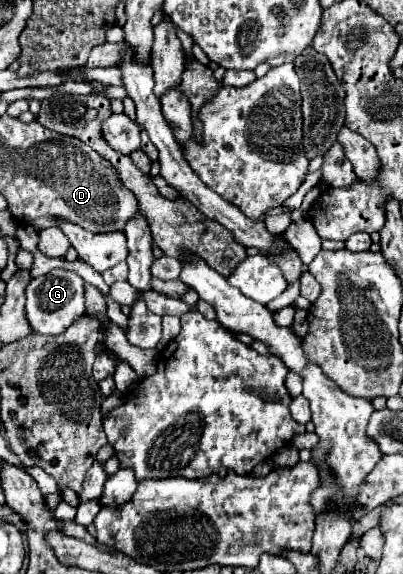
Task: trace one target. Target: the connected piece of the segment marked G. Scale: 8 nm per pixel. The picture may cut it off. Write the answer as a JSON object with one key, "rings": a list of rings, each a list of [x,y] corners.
{"rings":[[[52,269],[50,273],[36,277],[26,287],[26,319],[32,329],[42,335],[60,335],[72,321],[86,315],[84,305],[84,279],[68,269]]]}

